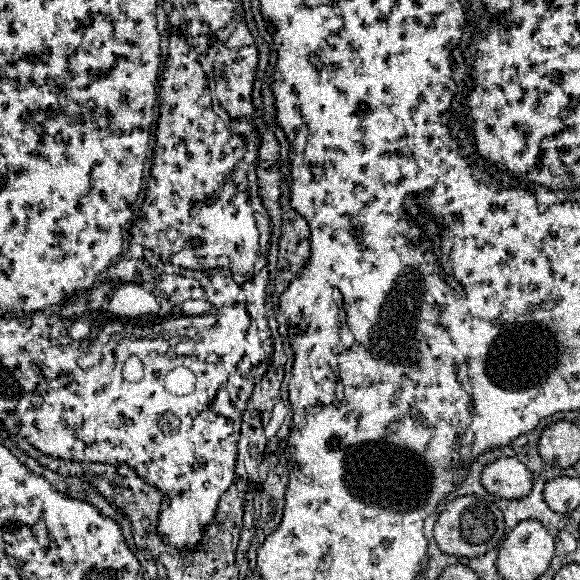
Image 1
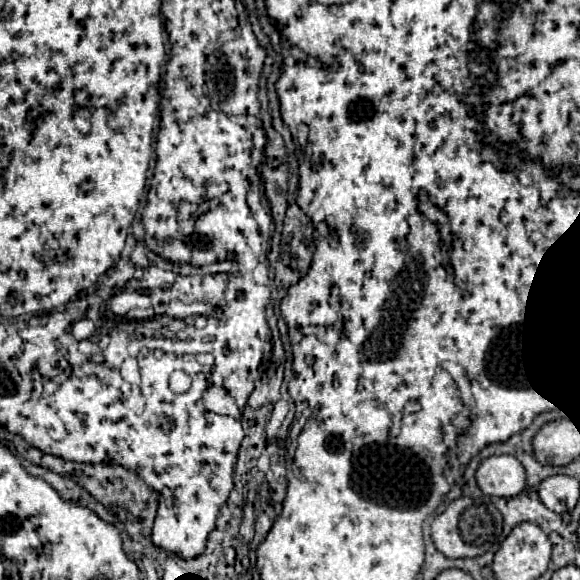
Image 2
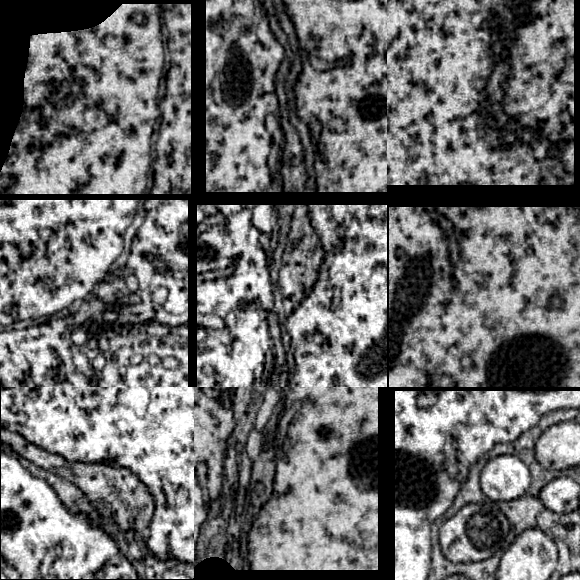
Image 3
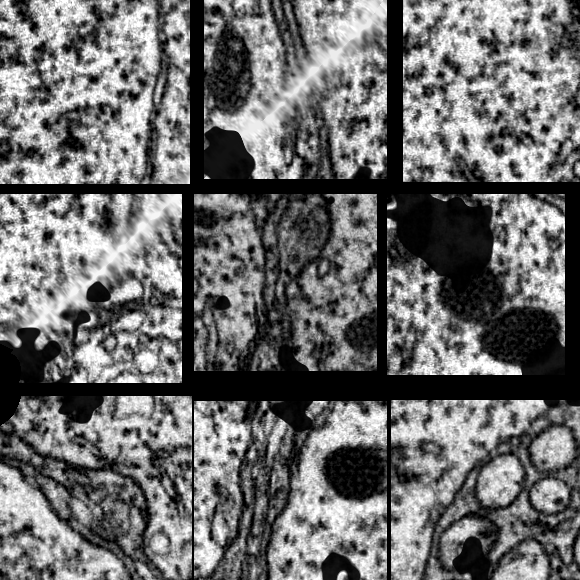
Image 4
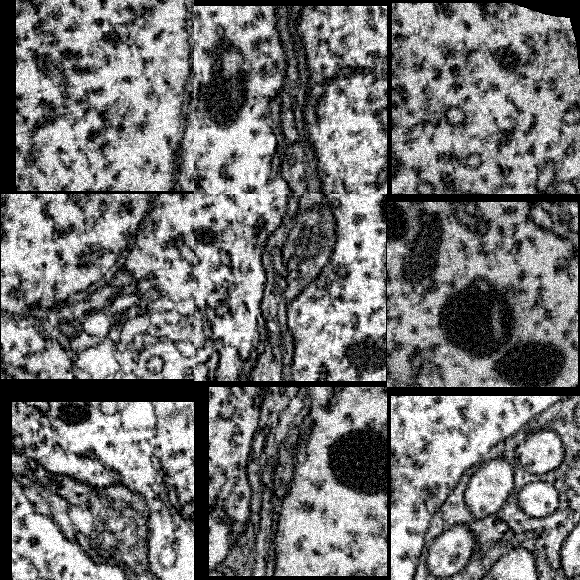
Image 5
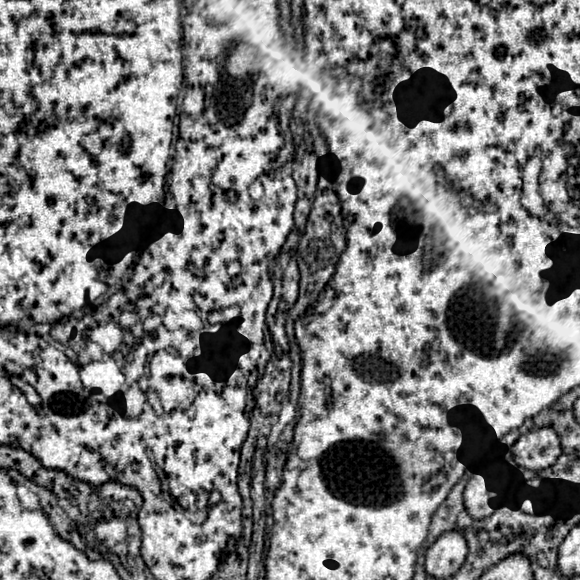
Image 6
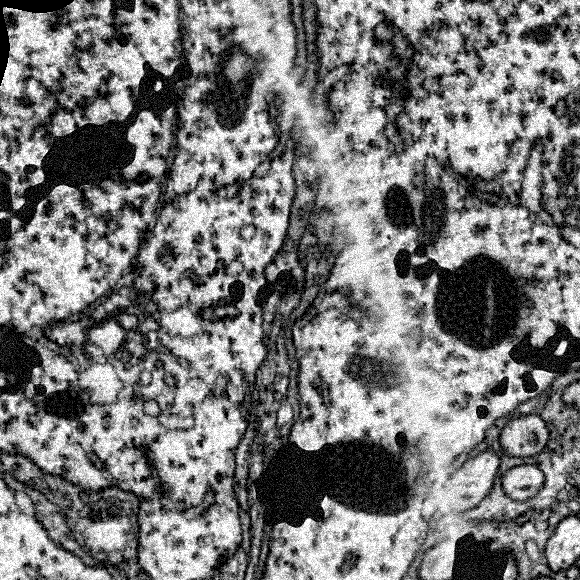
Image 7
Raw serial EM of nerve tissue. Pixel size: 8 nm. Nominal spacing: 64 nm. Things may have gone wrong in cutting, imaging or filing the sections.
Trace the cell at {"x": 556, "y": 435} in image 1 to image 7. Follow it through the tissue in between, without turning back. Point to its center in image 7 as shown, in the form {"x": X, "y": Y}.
{"x": 527, "y": 435}

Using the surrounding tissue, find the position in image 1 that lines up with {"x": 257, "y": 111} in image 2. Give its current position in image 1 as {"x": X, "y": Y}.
{"x": 257, "y": 111}

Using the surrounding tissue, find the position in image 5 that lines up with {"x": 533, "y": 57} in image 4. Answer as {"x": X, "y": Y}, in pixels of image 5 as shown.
{"x": 516, "y": 78}

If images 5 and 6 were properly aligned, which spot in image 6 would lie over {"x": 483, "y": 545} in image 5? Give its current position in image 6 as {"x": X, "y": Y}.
{"x": 485, "y": 542}

